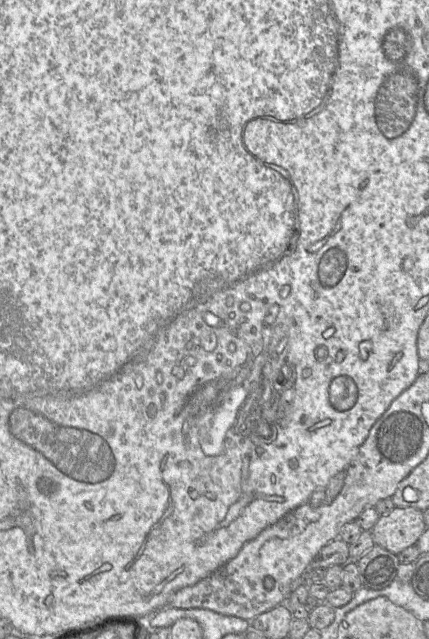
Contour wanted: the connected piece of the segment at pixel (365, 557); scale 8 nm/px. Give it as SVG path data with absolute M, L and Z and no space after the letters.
M374 545L357 560L362 586L372 590L386 588L397 577L399 565L396 554Z

